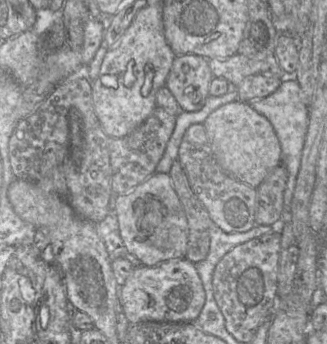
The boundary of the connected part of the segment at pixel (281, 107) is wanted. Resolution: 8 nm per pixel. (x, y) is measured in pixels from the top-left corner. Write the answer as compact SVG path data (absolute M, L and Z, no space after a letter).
M297 80L282 81L272 94L259 99L251 99L247 103L258 113L266 117L272 124L281 146L281 163L285 166L288 179L284 191L284 216L290 208L297 176L300 169L302 151L309 124L309 107L304 103L304 93Z

